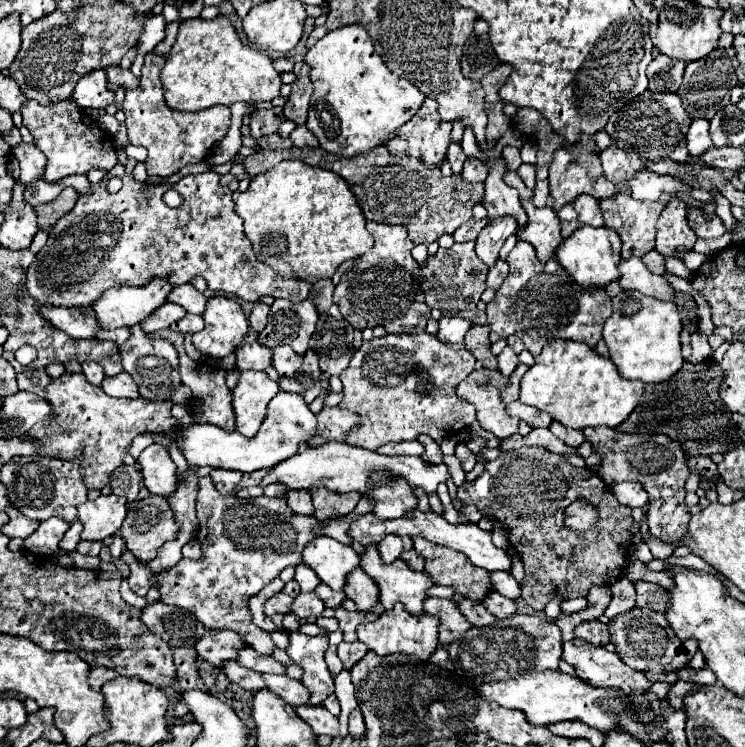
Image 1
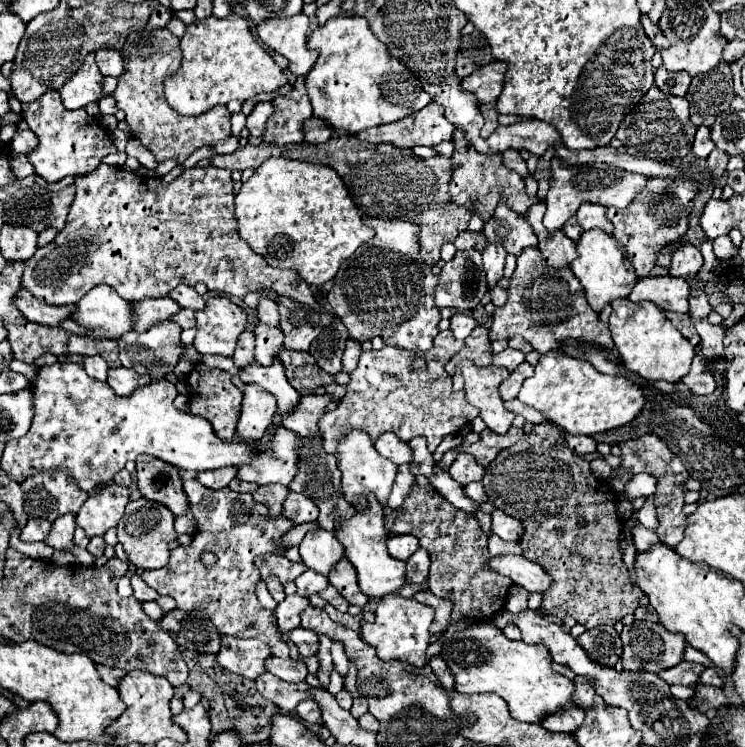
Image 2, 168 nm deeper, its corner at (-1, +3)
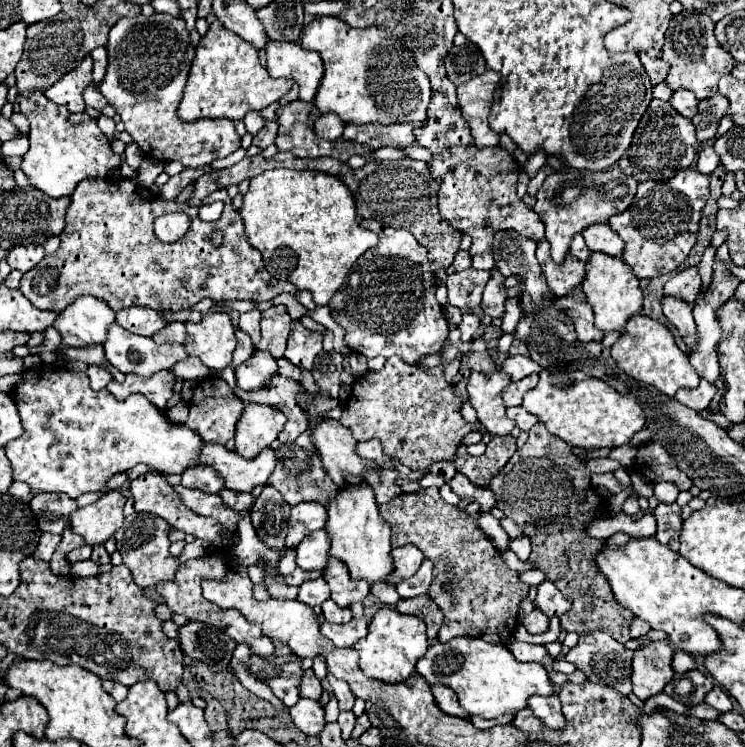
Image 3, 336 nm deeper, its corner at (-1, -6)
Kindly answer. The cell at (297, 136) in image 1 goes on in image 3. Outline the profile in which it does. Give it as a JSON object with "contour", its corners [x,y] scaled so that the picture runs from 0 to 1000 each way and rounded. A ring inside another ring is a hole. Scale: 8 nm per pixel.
{"contour":[[[434,153],[423,163],[423,182],[434,187],[452,187],[460,179],[463,166],[450,153]]]}

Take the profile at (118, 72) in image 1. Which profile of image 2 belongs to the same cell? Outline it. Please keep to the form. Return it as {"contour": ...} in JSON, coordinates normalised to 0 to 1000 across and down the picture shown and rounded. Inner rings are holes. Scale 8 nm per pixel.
{"contour":[[[130,66],[128,82],[138,100],[160,103],[165,98],[165,79],[154,66]]]}

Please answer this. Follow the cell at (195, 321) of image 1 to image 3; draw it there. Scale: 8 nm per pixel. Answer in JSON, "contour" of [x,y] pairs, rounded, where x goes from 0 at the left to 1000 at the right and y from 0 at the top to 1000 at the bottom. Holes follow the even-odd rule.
{"contour":[[[230,431],[221,439],[216,439],[205,452],[208,452],[208,458],[240,458],[240,461],[246,461],[251,452],[248,431]]]}

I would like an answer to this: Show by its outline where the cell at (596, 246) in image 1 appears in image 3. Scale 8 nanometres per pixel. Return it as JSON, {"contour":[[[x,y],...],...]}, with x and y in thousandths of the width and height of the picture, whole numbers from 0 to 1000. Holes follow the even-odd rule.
{"contour":[[[793,337],[793,345],[788,348],[788,364],[780,378],[780,388],[799,418],[799,436],[809,444],[836,444],[842,426],[858,420],[863,410],[858,372],[834,345],[823,345],[809,337]]]}

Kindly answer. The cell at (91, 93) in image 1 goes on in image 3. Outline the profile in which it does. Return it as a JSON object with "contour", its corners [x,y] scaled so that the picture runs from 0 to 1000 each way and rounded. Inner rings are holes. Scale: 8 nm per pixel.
{"contour":[[[117,75],[101,94],[90,96],[79,110],[74,110],[60,129],[74,137],[90,142],[93,150],[114,150],[114,134],[111,134],[111,120],[125,110],[125,80]]]}

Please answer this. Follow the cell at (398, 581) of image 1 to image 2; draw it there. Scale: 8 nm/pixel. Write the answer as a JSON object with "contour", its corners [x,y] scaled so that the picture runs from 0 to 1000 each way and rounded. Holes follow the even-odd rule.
{"contour":[[[503,663],[493,665],[493,679],[482,681],[477,679],[477,689],[466,697],[460,697],[458,703],[452,700],[450,705],[450,716],[452,722],[460,727],[463,732],[463,746],[471,751],[471,756],[479,764],[479,778],[482,786],[487,788],[487,794],[493,794],[493,799],[517,799],[522,794],[533,794],[538,788],[538,783],[544,780],[544,751],[528,748],[519,738],[519,711],[517,711],[517,684],[511,679],[511,673],[506,671]]]}

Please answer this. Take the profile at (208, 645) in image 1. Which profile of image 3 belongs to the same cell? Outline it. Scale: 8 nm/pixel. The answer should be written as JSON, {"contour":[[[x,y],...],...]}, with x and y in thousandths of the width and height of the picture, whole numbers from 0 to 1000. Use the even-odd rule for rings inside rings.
{"contour":[[[388,886],[374,892],[369,908],[356,908],[353,913],[366,924],[372,934],[380,937],[385,945],[396,945],[401,940],[401,910],[404,910],[404,889],[401,886]]]}

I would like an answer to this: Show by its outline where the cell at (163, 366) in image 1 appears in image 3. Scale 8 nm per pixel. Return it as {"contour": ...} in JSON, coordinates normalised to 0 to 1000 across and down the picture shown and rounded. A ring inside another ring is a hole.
{"contour":[[[149,434],[146,436],[146,447],[144,447],[144,458],[138,461],[144,482],[162,498],[168,501],[187,501],[187,503],[203,503],[208,498],[216,495],[230,495],[238,485],[251,482],[251,471],[246,469],[246,461],[232,461],[232,458],[221,458],[221,461],[211,461],[205,452],[200,450],[187,450],[179,444],[170,444],[168,439],[162,439],[160,434]]]}

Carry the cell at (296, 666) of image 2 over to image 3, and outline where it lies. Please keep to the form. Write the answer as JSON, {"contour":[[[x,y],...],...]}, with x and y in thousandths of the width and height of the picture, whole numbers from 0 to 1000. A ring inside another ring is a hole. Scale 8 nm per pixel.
{"contour":[[[409,897],[407,908],[404,908],[404,918],[401,918],[401,932],[428,937],[431,926],[434,926],[434,921],[428,916],[428,908],[420,902],[420,897]]]}

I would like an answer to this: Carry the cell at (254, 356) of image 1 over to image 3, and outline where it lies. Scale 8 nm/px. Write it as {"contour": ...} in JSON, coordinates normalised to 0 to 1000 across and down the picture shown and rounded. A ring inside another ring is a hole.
{"contour":[[[318,439],[318,466],[315,466],[310,490],[315,493],[315,490],[326,487],[329,482],[334,482],[334,479],[340,477],[340,471],[342,471],[342,466],[340,466],[340,461],[337,461],[337,452],[334,452],[329,444],[323,444],[323,442]]]}

